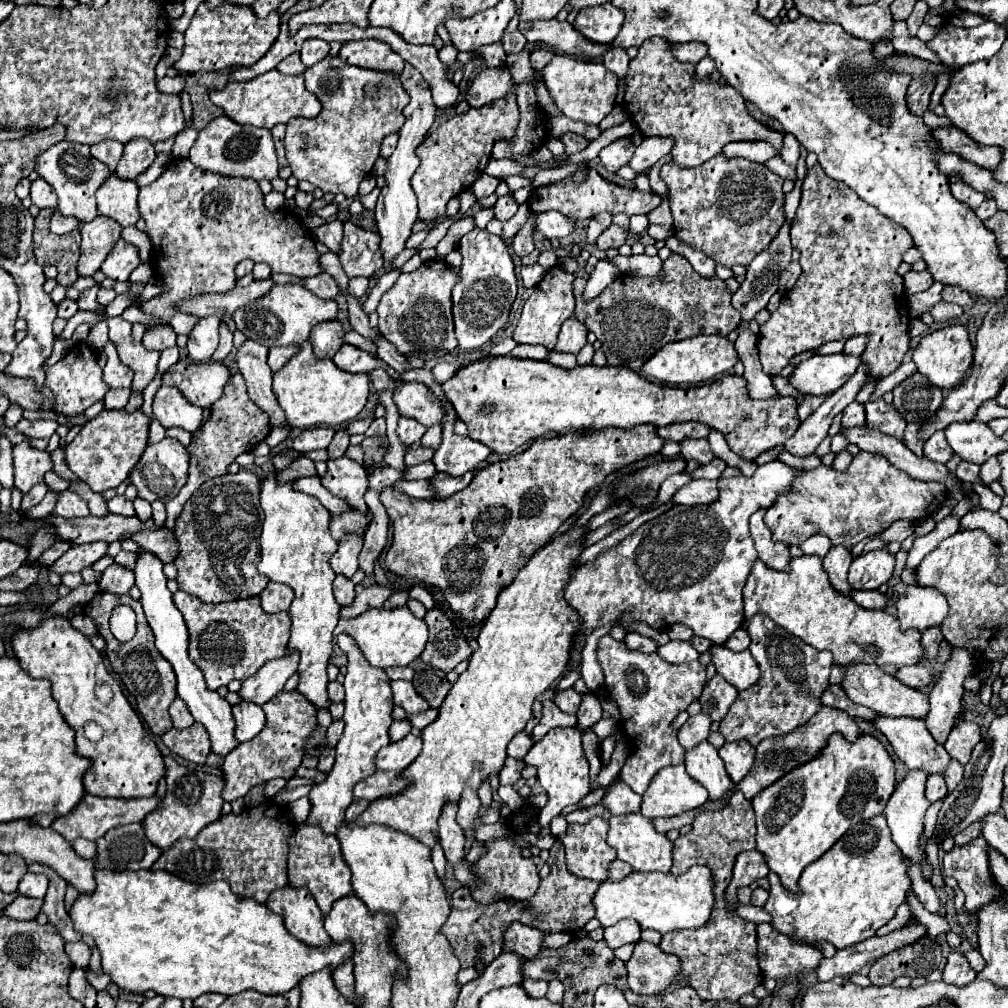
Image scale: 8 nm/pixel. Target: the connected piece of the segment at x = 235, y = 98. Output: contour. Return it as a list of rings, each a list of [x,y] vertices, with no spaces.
[[[278,70],[266,72],[270,76],[258,76],[256,80],[244,82],[244,84],[232,84],[228,82],[222,90],[212,90],[210,100],[224,110],[226,116],[230,116],[238,124],[250,124],[250,126],[262,126],[272,128],[278,122],[286,124],[292,118],[316,118],[322,110],[318,98],[304,88],[304,76],[284,76]]]

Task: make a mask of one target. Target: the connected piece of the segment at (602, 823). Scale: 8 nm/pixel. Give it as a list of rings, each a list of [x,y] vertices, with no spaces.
[[[596,816],[586,824],[568,824],[562,834],[566,866],[578,878],[596,882],[608,880],[608,866],[616,860],[616,850],[606,844],[608,820]]]

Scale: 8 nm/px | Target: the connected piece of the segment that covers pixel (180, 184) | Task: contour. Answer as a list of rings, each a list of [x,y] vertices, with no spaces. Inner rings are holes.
[[[188,158],[172,160],[166,170],[152,184],[140,188],[138,196],[140,216],[146,222],[148,234],[152,238],[152,268],[154,274],[166,284],[166,292],[158,298],[152,298],[142,304],[142,312],[156,314],[162,318],[162,324],[168,322],[170,316],[176,314],[172,304],[176,300],[184,300],[188,296],[200,296],[206,292],[228,292],[236,284],[234,268],[238,262],[250,258],[254,262],[266,262],[272,272],[286,272],[298,278],[312,278],[324,272],[320,266],[320,254],[314,248],[312,234],[302,228],[302,224],[290,216],[274,214],[266,210],[262,190],[252,178],[232,178],[216,172],[206,172],[196,168]]]

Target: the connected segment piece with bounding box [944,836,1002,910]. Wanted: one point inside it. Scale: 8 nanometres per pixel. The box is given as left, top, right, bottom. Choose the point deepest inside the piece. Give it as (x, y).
(968, 864)

